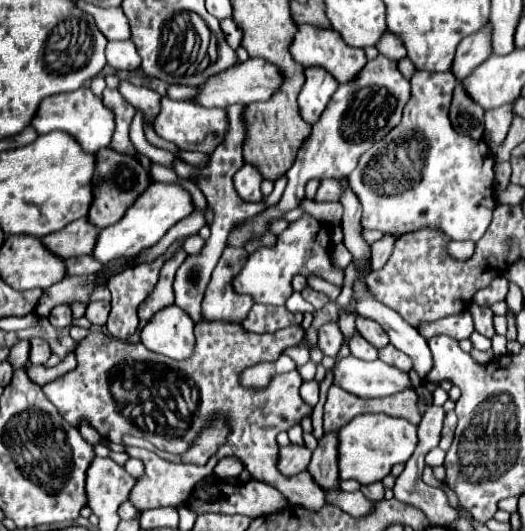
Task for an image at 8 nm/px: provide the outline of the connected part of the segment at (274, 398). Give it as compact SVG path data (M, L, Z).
M211 321L211 323L195 325L195 337L197 337L195 357L191 357L191 361L179 363L179 361L171 361L169 357L163 357L163 355L157 355L157 353L145 349L141 343L115 341L113 337L107 337L97 329L91 329L91 333L75 349L77 367L73 371L65 373L63 377L57 377L55 381L45 383L41 389L43 389L45 397L59 409L59 415L73 427L79 427L81 421L87 421L93 429L97 429L97 433L103 439L109 439L113 443L119 443L123 433L129 433L129 435L137 435L137 437L143 437L143 439L151 441L161 451L171 451L171 453L187 451L187 447L193 443L195 435L199 433L199 429L207 423L213 409L225 409L229 413L231 435L229 435L227 443L217 451L217 455L213 455L207 461L207 465L169 463L165 459L159 459L155 453L135 453L135 455L131 455L131 457L137 457L145 463L145 475L141 479L137 479L137 485L135 485L135 489L131 491L131 497L129 497L129 501L139 511L163 507L163 505L183 505L183 503L187 503L195 483L199 483L203 477L211 475L213 467L223 457L235 455L243 461L245 469L255 479L267 481L268 484L279 489L291 501L292 506L299 506L316 512L326 505L325 495L323 490L313 481L309 472L306 470L293 477L286 477L277 469L279 445L277 445L275 437L281 431L287 431L293 423L301 421L305 415L309 415L313 411L299 395L299 387L301 387L303 379L299 377L297 371L293 371L293 373L273 375L273 379L269 381L269 385L265 389L245 389L239 383L239 377L247 367L253 367L257 363L267 363L267 361L275 363L279 359L279 355L285 351L285 347L287 345L299 345L303 335L305 335L303 329L297 327L297 325L281 329L277 333L255 335L255 333L243 331L243 327L237 325L237 323Z

